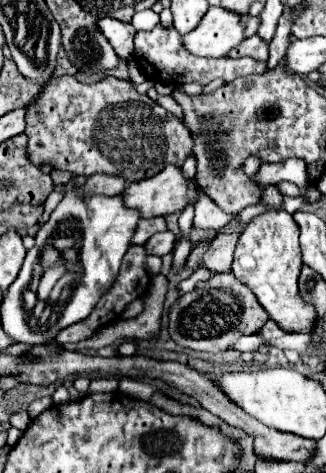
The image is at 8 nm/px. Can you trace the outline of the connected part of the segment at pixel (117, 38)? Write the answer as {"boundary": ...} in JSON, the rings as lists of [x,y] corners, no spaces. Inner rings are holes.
{"boundary":[[[100,18],[100,30],[108,36],[108,40],[114,44],[116,52],[118,52],[124,60],[128,60],[128,58],[132,56],[132,52],[134,52],[134,42],[132,42],[132,38],[134,38],[134,34],[136,34],[136,30],[134,30],[132,24],[120,22],[120,20],[116,20],[116,18]]]}

